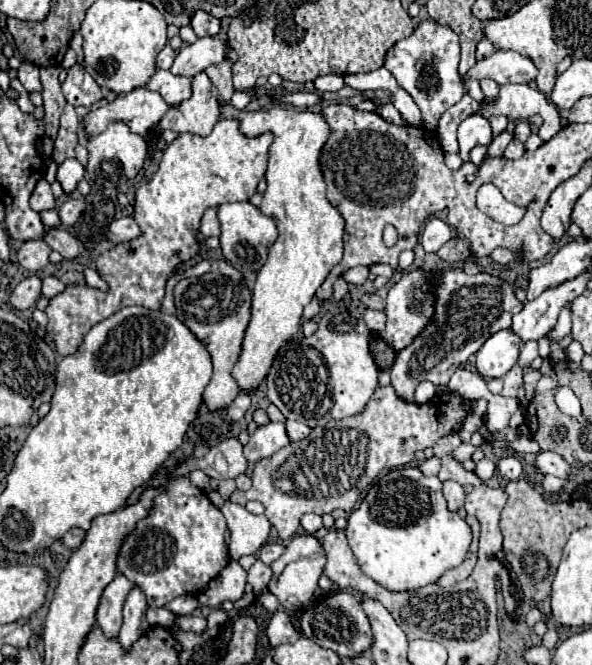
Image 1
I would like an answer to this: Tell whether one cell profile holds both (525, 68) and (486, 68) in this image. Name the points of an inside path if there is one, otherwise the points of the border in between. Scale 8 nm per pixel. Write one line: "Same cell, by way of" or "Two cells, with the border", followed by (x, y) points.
Same cell, by way of (505, 63)

